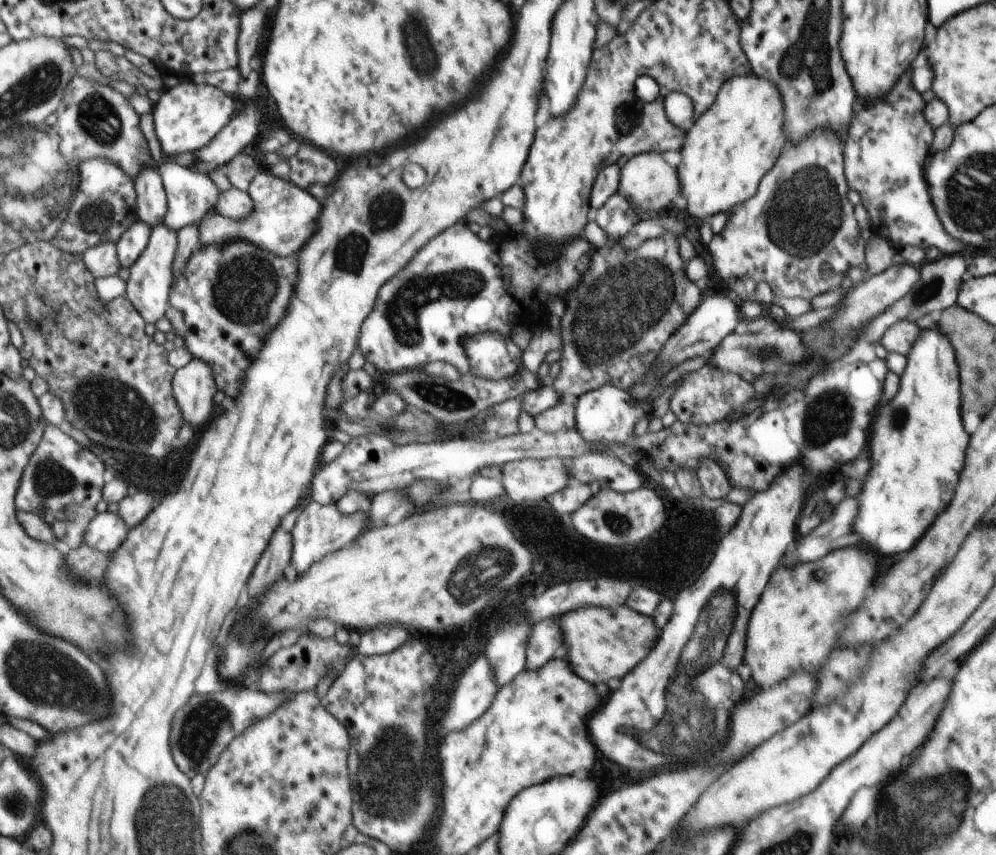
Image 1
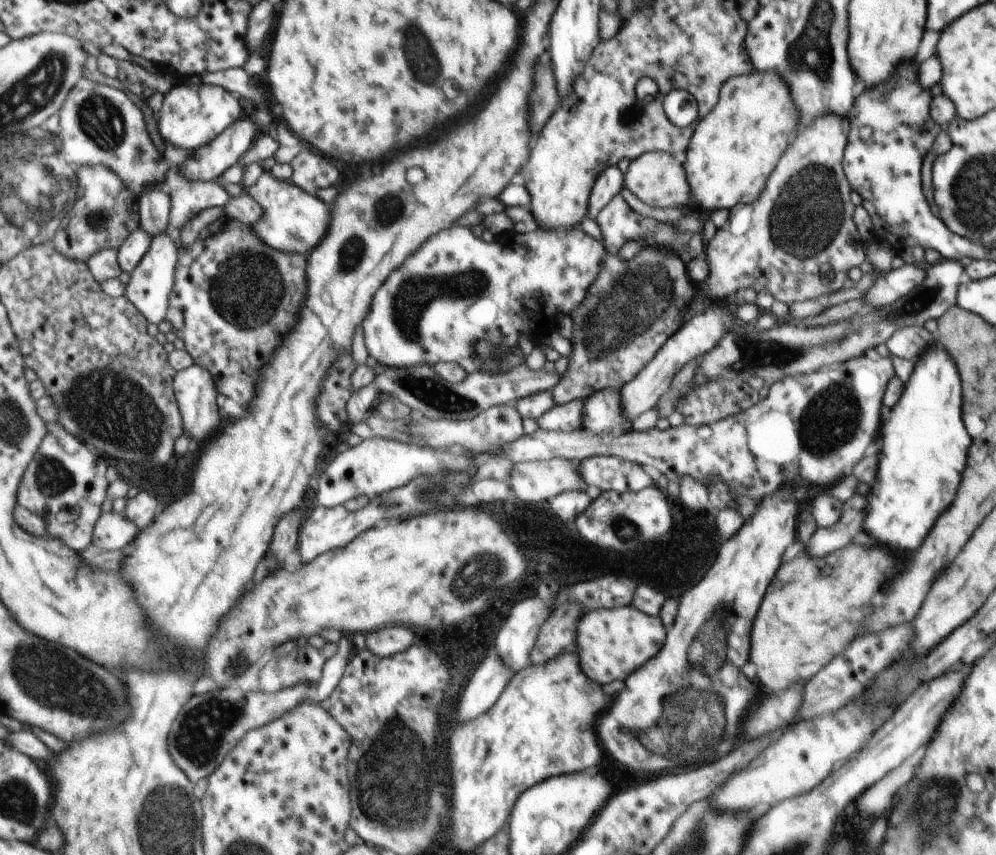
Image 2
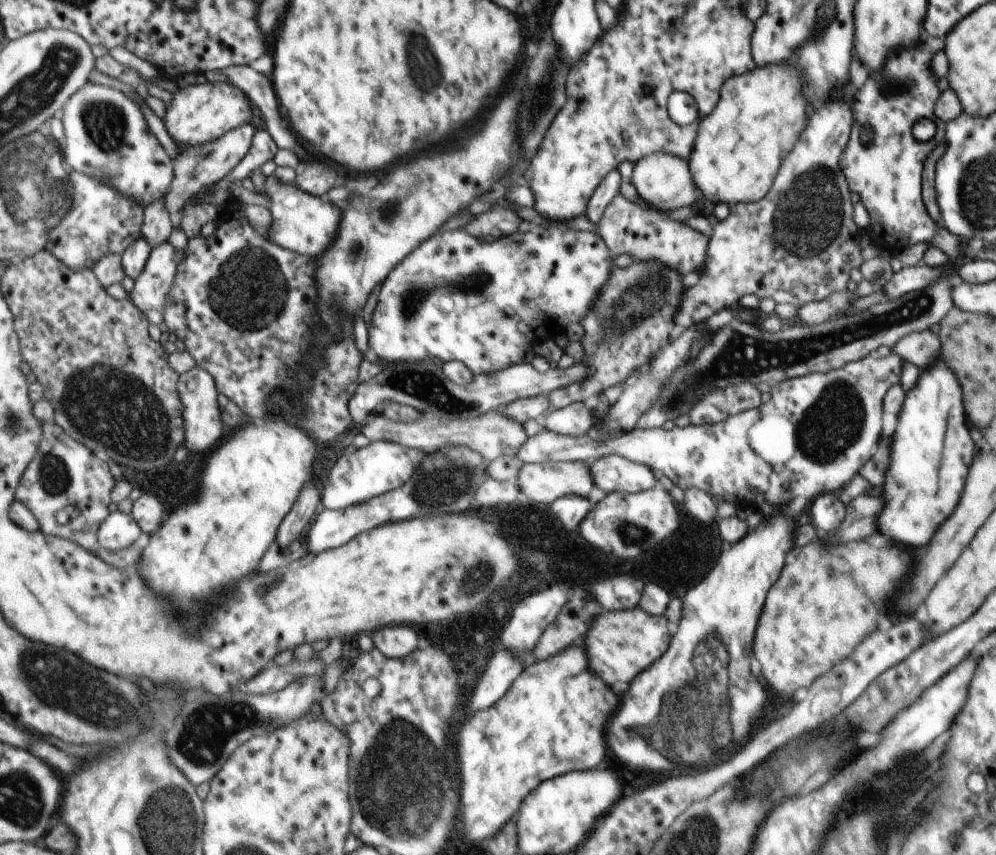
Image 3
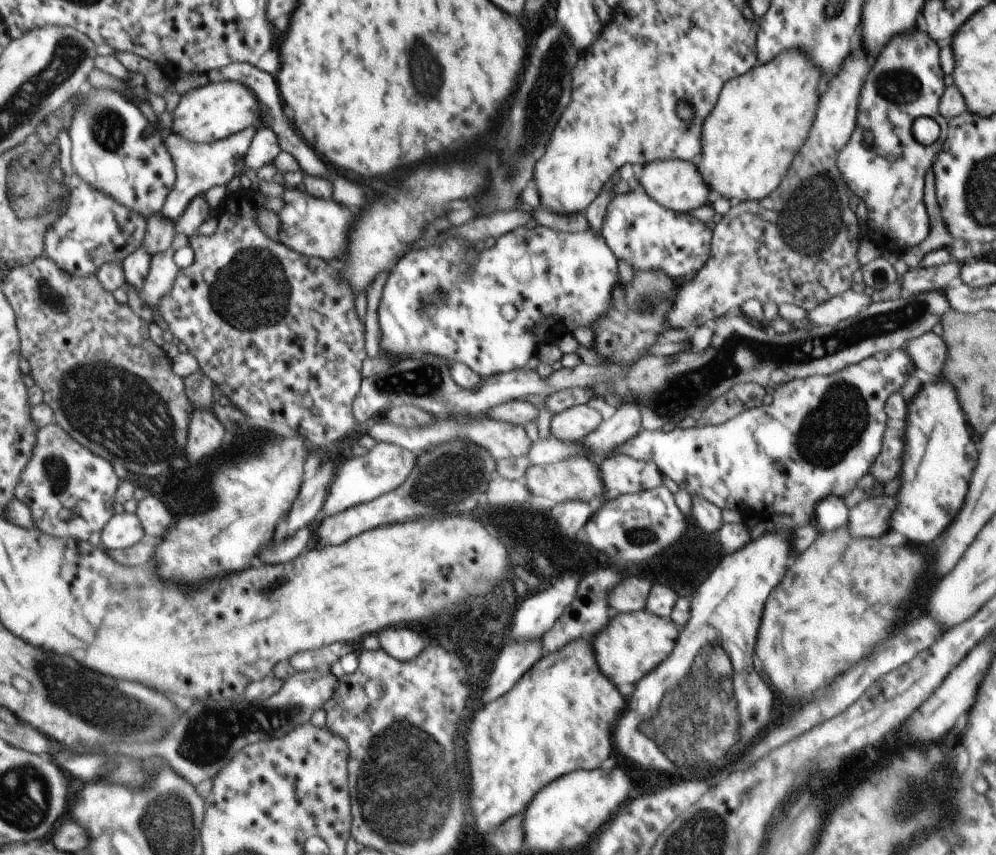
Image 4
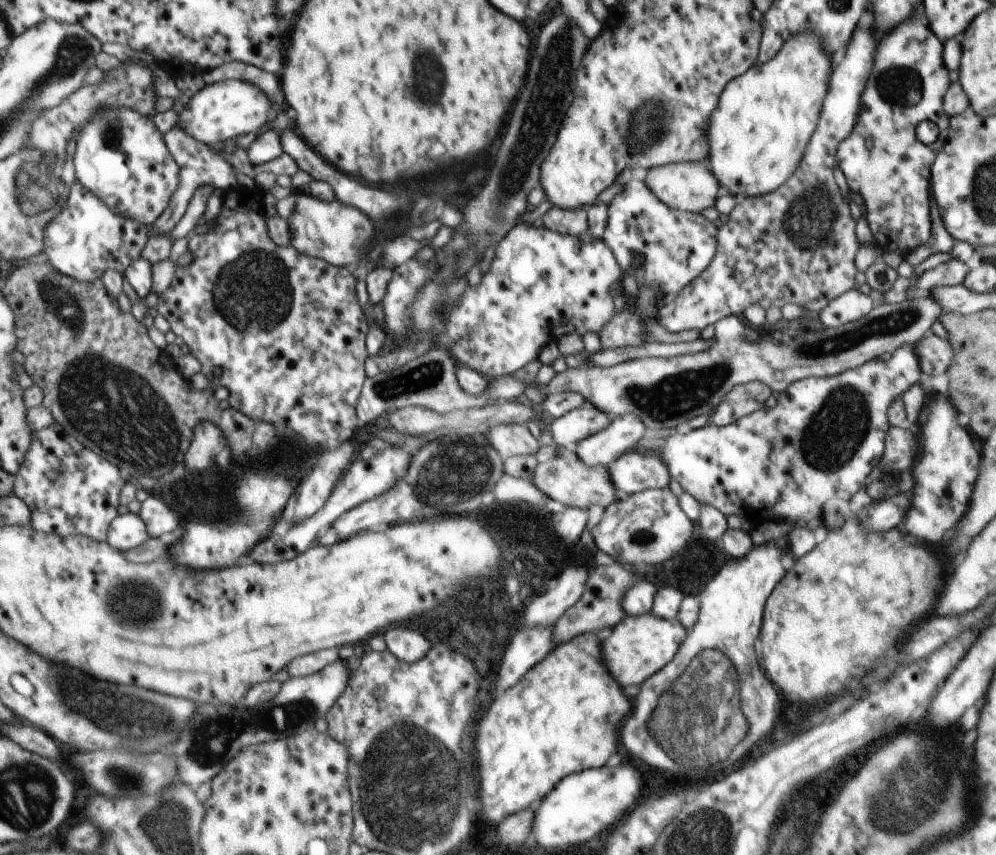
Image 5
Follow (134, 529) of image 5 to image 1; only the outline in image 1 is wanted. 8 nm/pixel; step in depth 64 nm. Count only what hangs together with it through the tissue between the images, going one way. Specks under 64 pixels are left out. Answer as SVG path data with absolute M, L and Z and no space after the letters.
M108 511L99 513L87 528L86 545L93 546L95 550L105 554L117 550L125 542L129 532L125 524L125 520L118 513Z

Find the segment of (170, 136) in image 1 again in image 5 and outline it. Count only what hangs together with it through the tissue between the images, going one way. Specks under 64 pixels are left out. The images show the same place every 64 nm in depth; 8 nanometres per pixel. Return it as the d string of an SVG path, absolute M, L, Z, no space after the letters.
M237 79L219 81L197 91L179 114L179 121L189 136L197 138L199 143L213 145L261 130L261 126L269 122L271 102L275 104L271 96L253 82Z

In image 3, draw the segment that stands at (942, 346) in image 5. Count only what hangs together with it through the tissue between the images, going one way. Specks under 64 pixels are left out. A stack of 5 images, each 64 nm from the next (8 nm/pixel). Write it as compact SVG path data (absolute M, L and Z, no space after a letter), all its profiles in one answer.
M929 329L904 335L890 349L901 360L913 364L917 369L921 370L939 358L939 350L938 336L932 334Z

